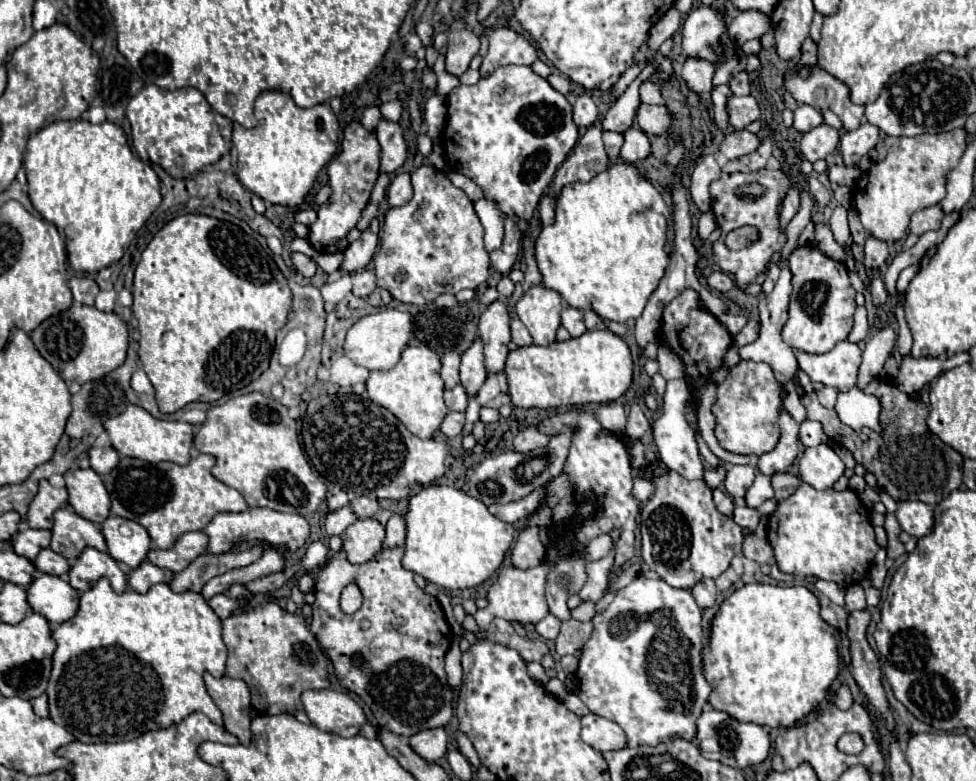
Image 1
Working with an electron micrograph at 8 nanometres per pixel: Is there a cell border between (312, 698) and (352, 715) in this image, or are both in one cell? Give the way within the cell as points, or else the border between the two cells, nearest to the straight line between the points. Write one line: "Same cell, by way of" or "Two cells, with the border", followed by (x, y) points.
Same cell, by way of (349, 709)

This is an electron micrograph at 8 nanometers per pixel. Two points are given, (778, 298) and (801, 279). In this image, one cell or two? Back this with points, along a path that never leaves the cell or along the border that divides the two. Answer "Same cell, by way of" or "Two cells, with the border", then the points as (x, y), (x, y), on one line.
Two cells, with the border (788, 267), (790, 272), (792, 272), (792, 291), (788, 308), (788, 321), (784, 324), (781, 333), (784, 342), (795, 351)

